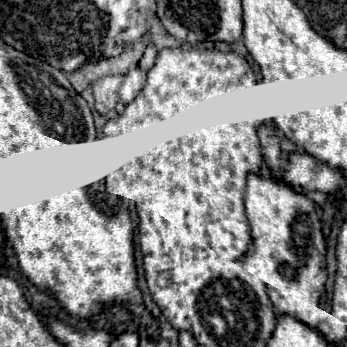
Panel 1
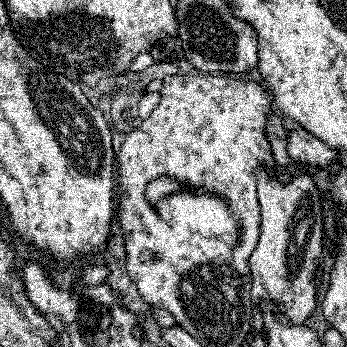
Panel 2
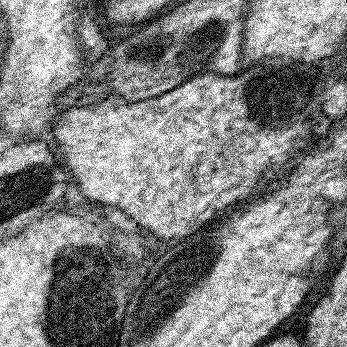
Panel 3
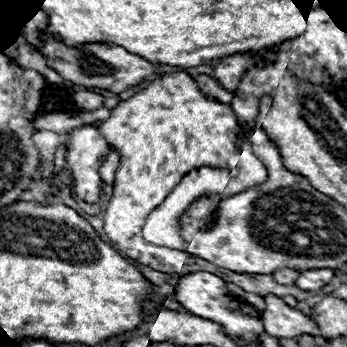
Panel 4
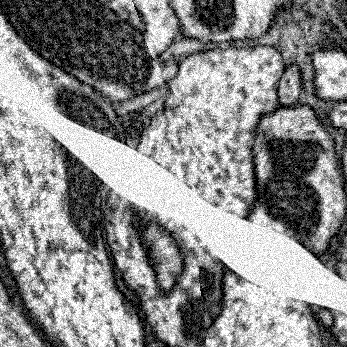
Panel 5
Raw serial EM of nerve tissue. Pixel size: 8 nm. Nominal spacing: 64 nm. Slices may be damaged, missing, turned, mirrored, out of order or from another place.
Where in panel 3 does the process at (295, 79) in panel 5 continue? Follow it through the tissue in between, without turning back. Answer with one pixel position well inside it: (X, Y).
(91, 94)

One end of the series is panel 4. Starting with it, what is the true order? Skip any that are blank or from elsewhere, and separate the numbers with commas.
4, 2, 1, 3, 5

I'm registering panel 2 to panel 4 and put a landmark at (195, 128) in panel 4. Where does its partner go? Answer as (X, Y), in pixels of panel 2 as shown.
(231, 149)

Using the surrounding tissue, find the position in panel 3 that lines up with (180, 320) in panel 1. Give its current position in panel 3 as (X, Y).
(304, 144)

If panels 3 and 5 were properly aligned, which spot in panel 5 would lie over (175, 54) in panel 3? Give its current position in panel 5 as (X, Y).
(296, 179)

